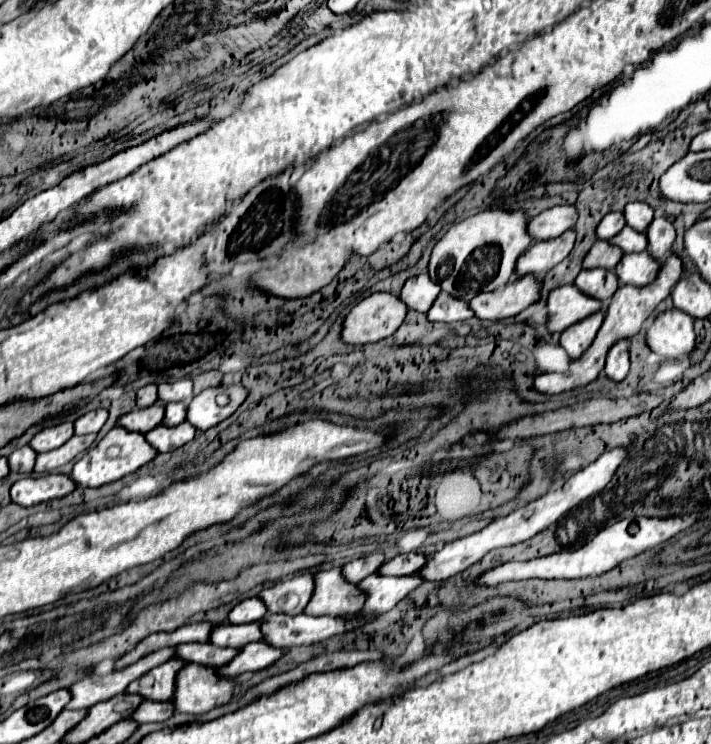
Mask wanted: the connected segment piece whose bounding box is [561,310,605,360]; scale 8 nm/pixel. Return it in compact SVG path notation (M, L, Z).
M597 310L597 314L589 314L589 318L583 318L583 322L577 322L573 326L569 326L563 334L561 334L561 346L567 350L569 358L579 358L593 342L597 330L601 328L605 314L603 310Z

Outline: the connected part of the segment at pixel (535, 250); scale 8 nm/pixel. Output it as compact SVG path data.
M567 230L565 234L545 240L545 242L535 242L529 250L525 250L515 266L517 276L521 274L537 274L541 278L547 274L551 268L555 268L573 248L575 242L575 232Z

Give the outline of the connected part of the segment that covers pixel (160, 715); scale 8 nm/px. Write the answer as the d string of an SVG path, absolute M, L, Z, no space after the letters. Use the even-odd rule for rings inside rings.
M143 700L141 706L129 716L129 720L143 724L143 722L165 722L167 718L173 716L173 706L171 702L153 702L153 700Z

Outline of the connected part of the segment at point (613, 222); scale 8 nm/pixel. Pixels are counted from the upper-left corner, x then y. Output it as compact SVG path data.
M609 212L609 214L605 214L605 218L599 222L599 226L597 226L597 236L599 236L601 240L609 240L609 238L613 238L623 226L625 226L623 212Z

